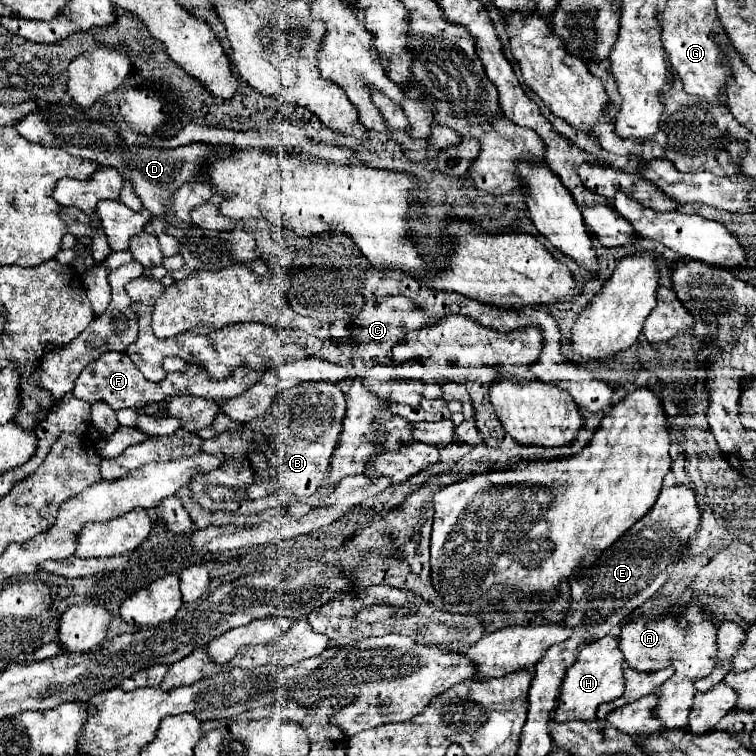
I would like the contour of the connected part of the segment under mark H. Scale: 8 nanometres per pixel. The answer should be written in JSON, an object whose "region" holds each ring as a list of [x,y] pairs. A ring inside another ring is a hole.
{"region":[[[607,635],[593,643],[581,645],[575,657],[575,663],[567,669],[567,675],[561,683],[561,699],[555,709],[555,721],[593,721],[595,711],[601,703],[615,701],[625,691],[625,677],[623,677],[623,655],[619,651],[617,639]]]}

